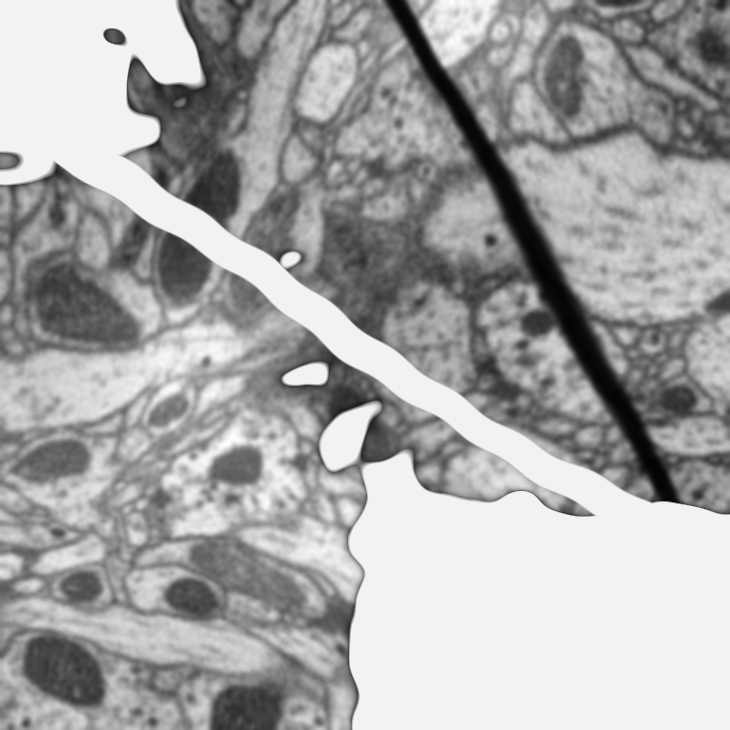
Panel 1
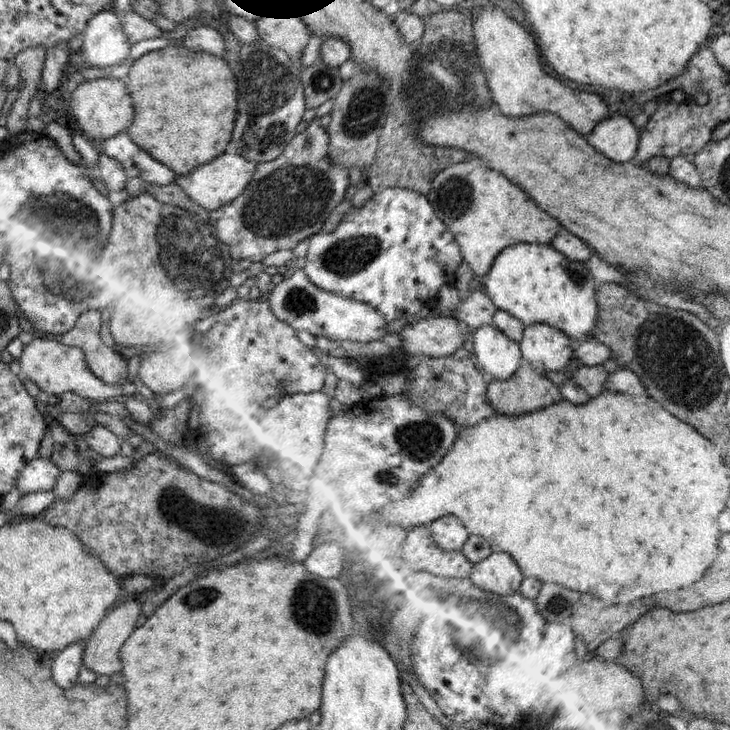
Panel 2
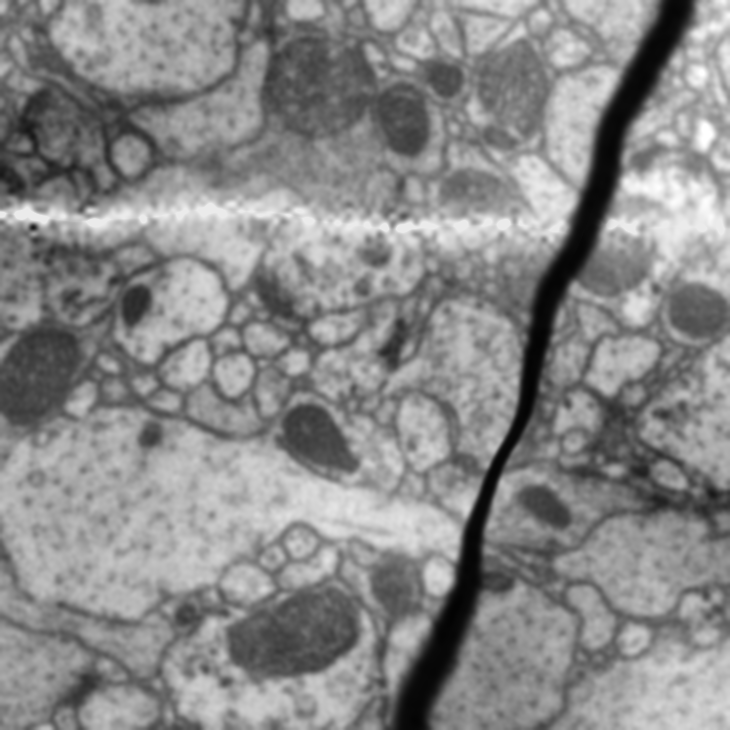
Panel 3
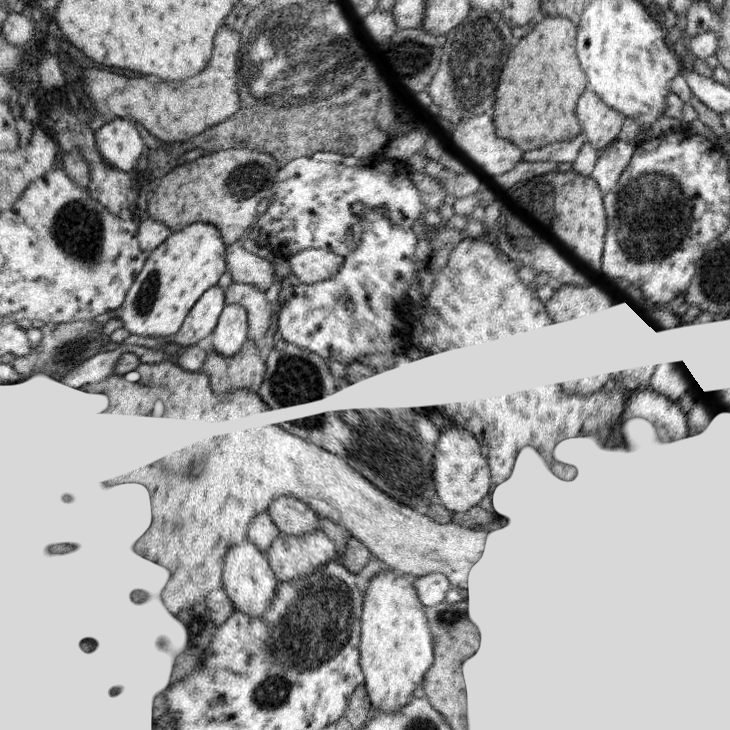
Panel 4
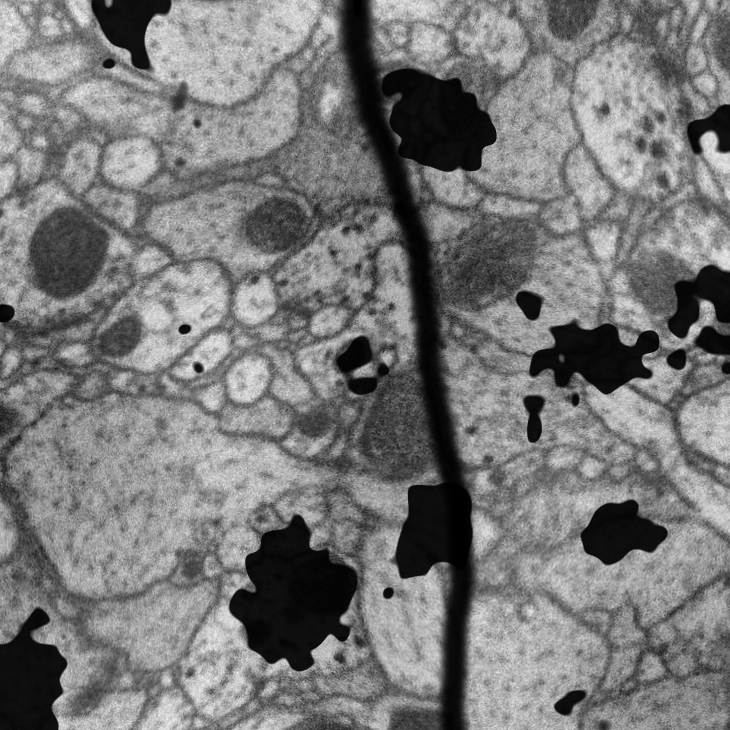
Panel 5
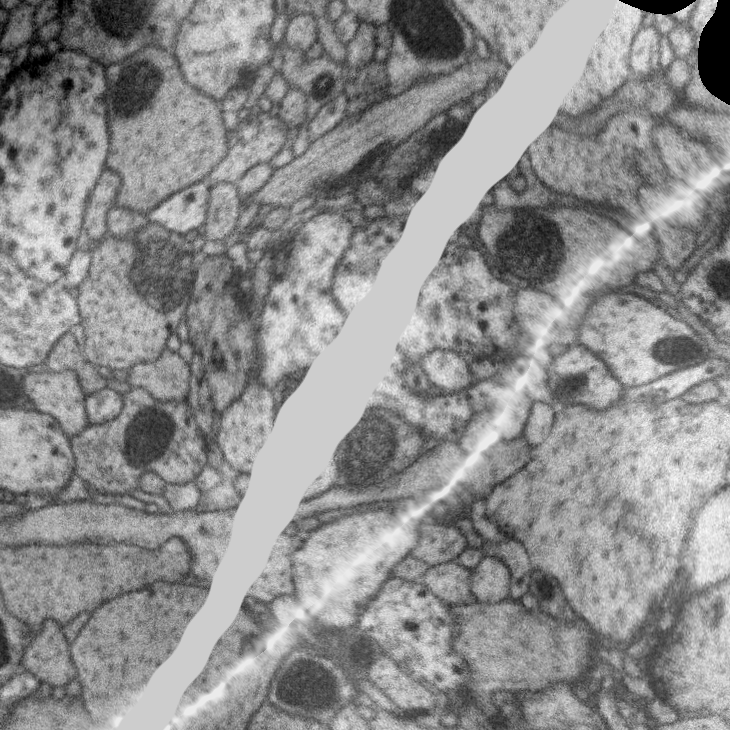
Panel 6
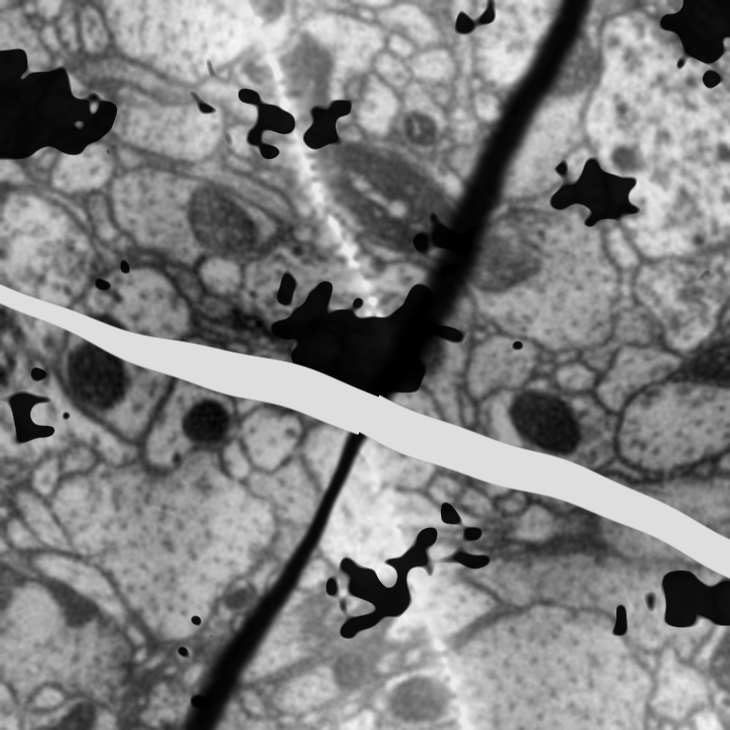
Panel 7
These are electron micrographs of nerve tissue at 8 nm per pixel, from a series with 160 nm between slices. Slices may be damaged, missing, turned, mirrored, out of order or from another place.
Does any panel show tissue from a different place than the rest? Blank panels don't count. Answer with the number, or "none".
1

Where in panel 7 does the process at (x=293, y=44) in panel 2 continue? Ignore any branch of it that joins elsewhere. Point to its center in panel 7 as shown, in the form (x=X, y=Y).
(x=433, y=67)

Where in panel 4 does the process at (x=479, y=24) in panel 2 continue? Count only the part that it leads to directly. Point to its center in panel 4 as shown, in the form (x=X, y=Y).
(x=174, y=112)

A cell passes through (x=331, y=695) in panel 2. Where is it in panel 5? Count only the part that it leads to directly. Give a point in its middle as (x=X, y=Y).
(x=411, y=638)

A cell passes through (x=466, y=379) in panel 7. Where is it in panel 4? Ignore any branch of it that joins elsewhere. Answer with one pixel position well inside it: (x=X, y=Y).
(x=589, y=305)

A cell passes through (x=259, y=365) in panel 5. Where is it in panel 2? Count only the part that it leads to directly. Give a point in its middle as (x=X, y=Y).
(x=497, y=355)

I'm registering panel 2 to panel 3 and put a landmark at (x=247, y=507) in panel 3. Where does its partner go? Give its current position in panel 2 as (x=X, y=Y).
(x=494, y=500)

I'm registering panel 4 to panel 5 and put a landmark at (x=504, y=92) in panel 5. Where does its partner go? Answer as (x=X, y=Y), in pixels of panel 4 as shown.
(x=517, y=56)

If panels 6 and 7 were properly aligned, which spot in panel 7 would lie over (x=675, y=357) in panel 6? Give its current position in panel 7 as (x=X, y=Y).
(x=103, y=386)

